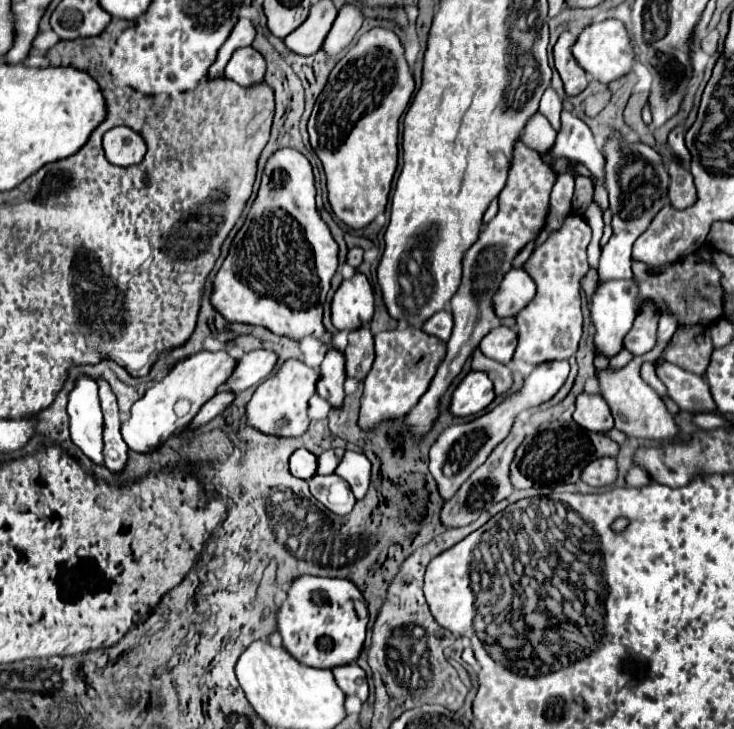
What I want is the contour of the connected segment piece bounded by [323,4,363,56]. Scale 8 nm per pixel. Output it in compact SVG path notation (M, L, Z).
M351 4L343 6L323 44L323 50L327 52L327 56L337 56L343 48L347 48L353 36L357 34L357 30L361 28L361 24L363 24L363 14Z

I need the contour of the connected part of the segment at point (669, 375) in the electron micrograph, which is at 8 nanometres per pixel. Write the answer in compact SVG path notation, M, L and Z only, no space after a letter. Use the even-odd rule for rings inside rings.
M663 364L657 368L657 376L669 390L669 398L685 412L691 414L707 414L715 412L715 400L711 396L711 388L703 376L687 372L675 364Z

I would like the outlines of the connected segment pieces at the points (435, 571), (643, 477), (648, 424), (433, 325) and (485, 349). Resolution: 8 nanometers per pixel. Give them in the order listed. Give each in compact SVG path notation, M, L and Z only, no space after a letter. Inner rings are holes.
M483 528L475 530L473 534L469 534L465 540L461 540L459 544L455 544L453 548L449 548L447 552L443 552L439 558L431 560L431 564L427 566L425 572L425 598L427 604L431 608L431 614L435 616L435 620L449 632L453 634L461 634L461 636L469 636L471 640L477 642L475 630L471 628L471 620L475 616L475 595L471 589L471 581L469 577L470 563L472 560L472 552L475 545L479 545L482 539Z
M633 466L633 468L629 470L629 474L627 474L627 484L629 484L629 486L647 486L647 484L653 482L647 474L649 474L649 472L645 472L645 468L641 470L641 466Z
M661 314L658 321L657 344L648 353L642 356L635 356L633 360L621 368L621 370L603 370L597 374L599 384L601 384L601 396L607 400L611 414L615 418L615 428L619 428L621 432L625 432L627 436L635 436L635 438L649 438L649 440L677 440L679 438L679 426L675 422L675 418L667 412L663 400L659 398L659 394L643 382L643 378L639 376L639 368L646 361L655 361L670 342L674 332L677 329L677 323L671 314Z
M437 312L433 314L429 320L423 322L421 330L427 332L427 334L433 334L433 336L439 336L443 340L449 340L451 336L451 328L453 328L453 316L449 312Z
M497 326L481 340L479 348L487 358L507 364L515 352L515 332L507 326Z

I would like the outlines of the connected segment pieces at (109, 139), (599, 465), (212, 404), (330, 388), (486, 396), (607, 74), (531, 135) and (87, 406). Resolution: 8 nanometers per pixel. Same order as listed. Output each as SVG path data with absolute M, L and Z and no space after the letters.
M125 126L111 128L103 136L103 148L105 148L107 160L115 166L139 164L147 152L143 138L135 130Z
M599 458L583 470L581 480L589 486L611 486L611 484L615 484L617 474L619 474L619 470L617 470L615 458Z
M219 390L213 398L209 398L209 400L201 406L201 410L199 410L199 414L195 416L195 420L191 422L191 426L193 426L193 428L203 426L203 424L209 422L211 418L215 418L219 412L223 412L233 400L235 400L235 392Z
M331 346L325 354L325 360L319 368L317 392L331 404L341 406L343 402L343 382L345 382L345 356L341 350Z
M469 372L459 386L451 394L449 412L453 416L471 416L489 406L489 402L495 398L493 394L493 382L485 372Z
M615 18L587 26L573 46L573 56L585 72L593 74L593 78L597 78L603 84L609 84L621 76L629 74L633 68L633 60L635 60L635 52L631 48L631 36L625 30L625 24Z
M537 112L529 120L529 126L527 126L527 130L525 130L525 134L523 134L521 140L523 140L523 144L527 148L543 154L543 152L549 152L553 148L555 136L557 136L557 132L553 130L553 126Z
M81 374L75 380L73 390L69 392L67 412L71 418L73 444L79 446L93 462L103 464L103 414L97 396L97 384L91 376Z

